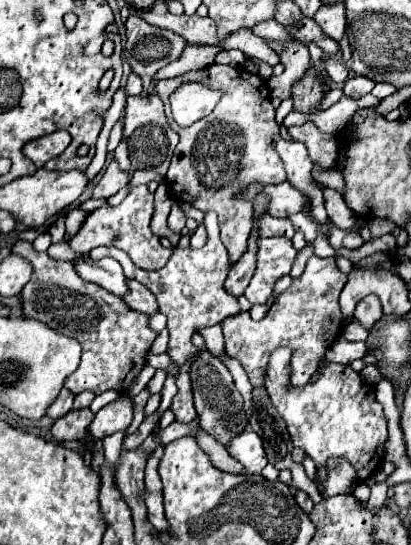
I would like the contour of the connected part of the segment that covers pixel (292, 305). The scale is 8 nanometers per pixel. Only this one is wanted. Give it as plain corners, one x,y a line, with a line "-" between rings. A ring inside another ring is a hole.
312,256
308,258
304,274
292,280
290,288
280,294
278,302
272,304
264,320
256,322
250,318
248,312
242,312
238,314
238,318
226,318
222,322
222,330
226,338
226,352
230,358
236,358
242,362
242,366
246,368
248,380
252,382
254,388
264,386
264,370
268,366
270,352
282,346
288,346
294,350
292,386
304,386
312,378
328,346
342,334
344,322
342,322
338,298
346,280
348,276
344,276
338,270
336,258

